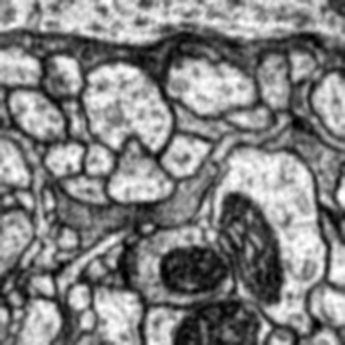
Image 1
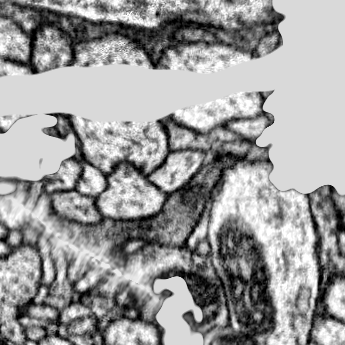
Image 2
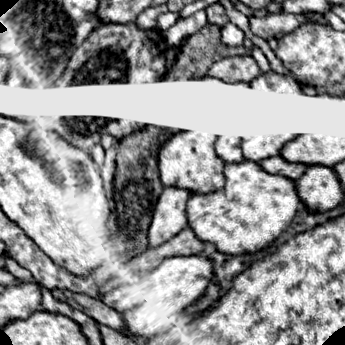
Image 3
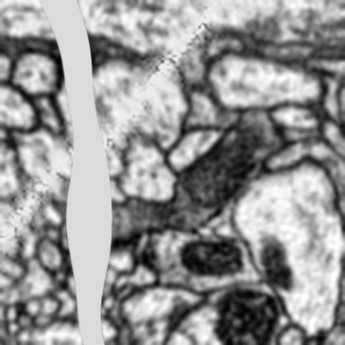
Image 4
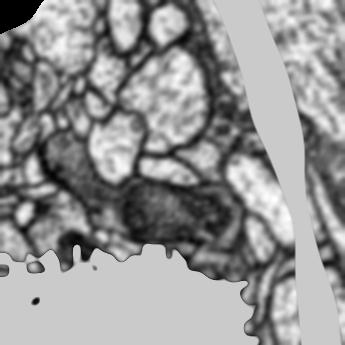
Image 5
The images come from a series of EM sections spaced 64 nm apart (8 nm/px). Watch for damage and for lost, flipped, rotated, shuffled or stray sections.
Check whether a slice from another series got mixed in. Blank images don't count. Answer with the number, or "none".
none

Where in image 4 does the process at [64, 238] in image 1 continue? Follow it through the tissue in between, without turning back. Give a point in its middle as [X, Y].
[51, 256]

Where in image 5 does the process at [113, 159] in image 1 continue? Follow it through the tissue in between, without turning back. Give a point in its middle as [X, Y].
[94, 106]

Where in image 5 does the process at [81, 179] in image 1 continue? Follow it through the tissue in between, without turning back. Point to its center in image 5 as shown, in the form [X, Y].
[79, 121]

